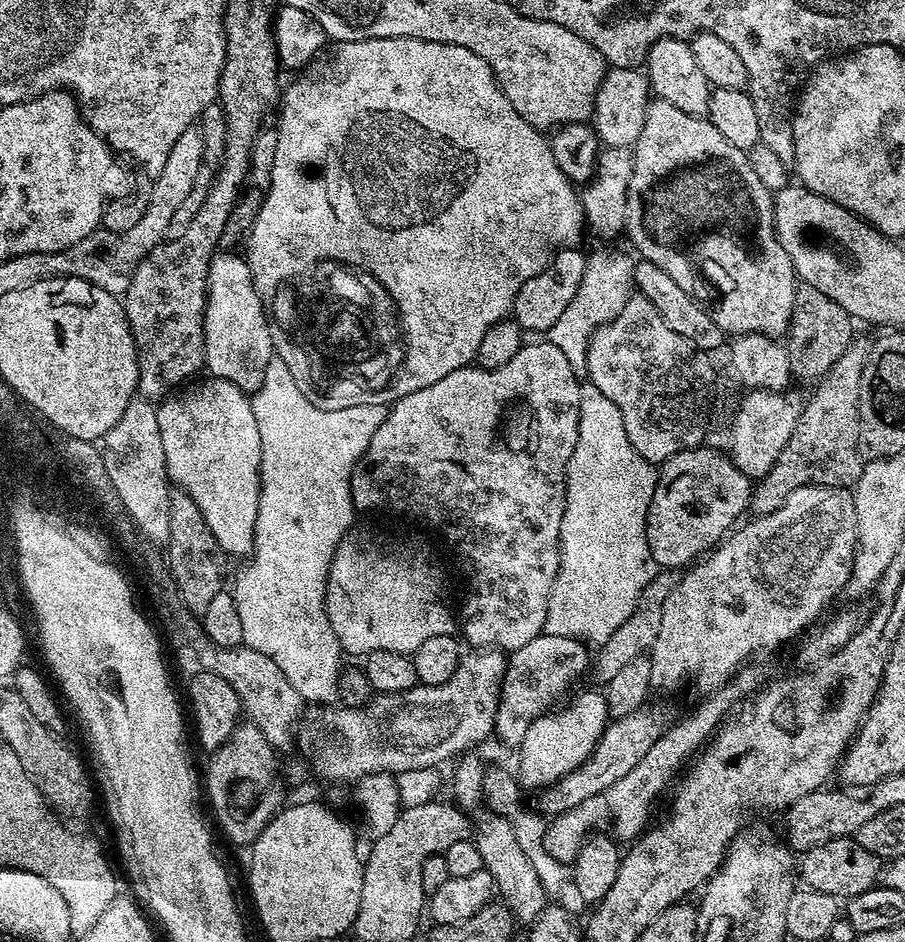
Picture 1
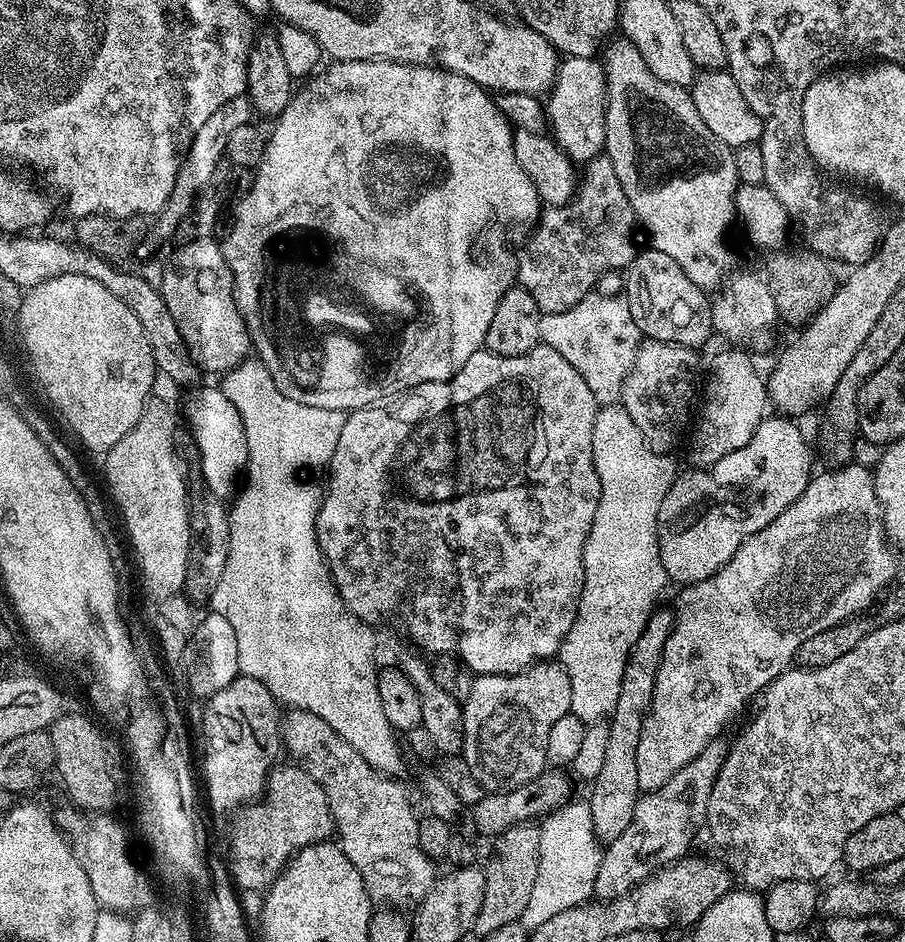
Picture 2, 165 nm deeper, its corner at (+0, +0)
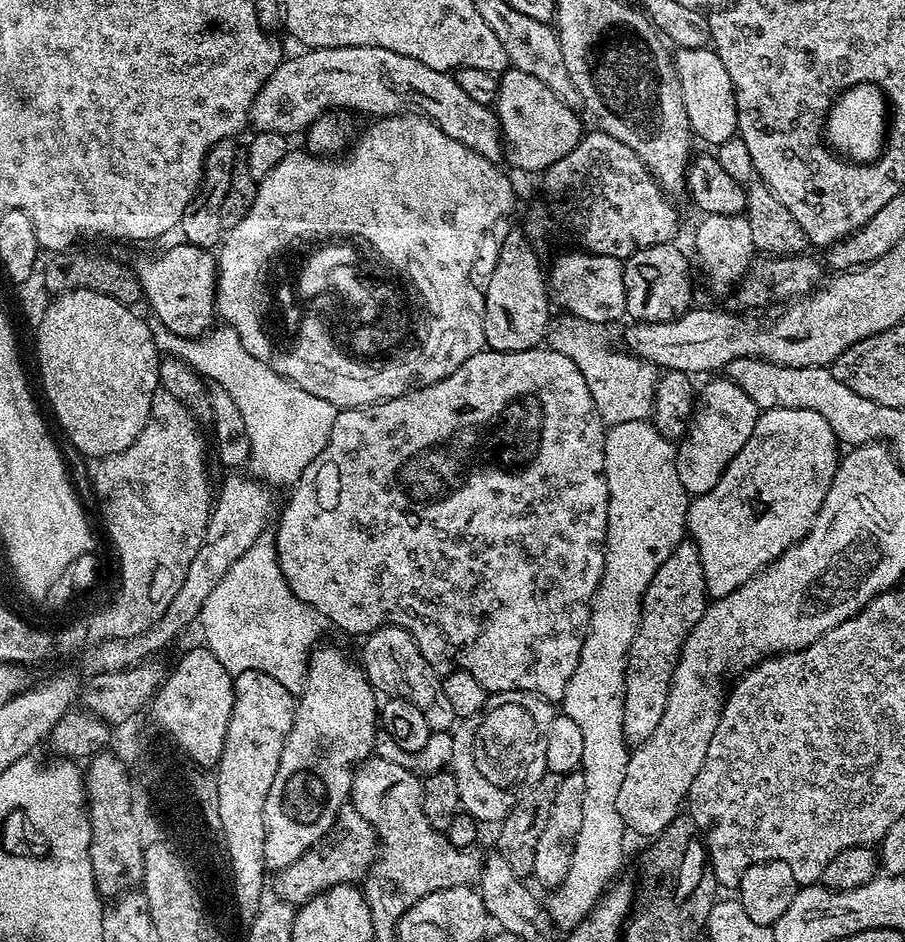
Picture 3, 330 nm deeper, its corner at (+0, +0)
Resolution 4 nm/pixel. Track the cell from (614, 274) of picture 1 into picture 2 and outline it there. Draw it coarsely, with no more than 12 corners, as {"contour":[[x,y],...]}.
{"contour":[[621,297],[541,315],[541,343],[619,399],[642,342]]}

